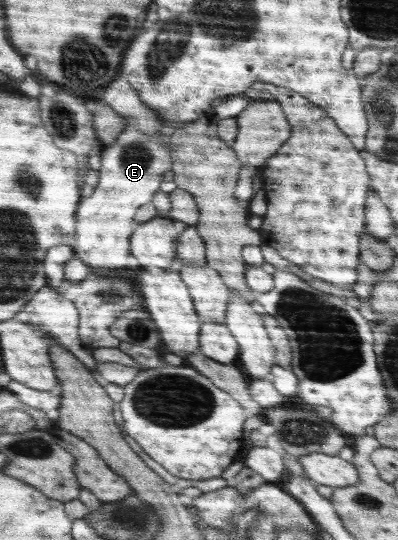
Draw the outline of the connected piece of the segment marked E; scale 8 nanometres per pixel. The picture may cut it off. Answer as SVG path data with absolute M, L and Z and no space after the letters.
M123 76L115 78L109 86L105 87L102 102L107 103L115 112L123 116L126 127L121 136L117 138L117 142L107 148L103 146L103 150L99 151L102 157L99 184L89 198L83 198L79 202L79 210L75 214L77 220L75 256L90 266L91 272L95 272L95 275L109 276L109 274L129 270L127 256L129 256L129 238L137 226L134 221L135 213L140 206L147 204L153 198L153 194L160 190L161 176L171 170L173 161L168 147L169 137L164 136L162 120L150 106L142 102L137 91L129 86L129 82Z

